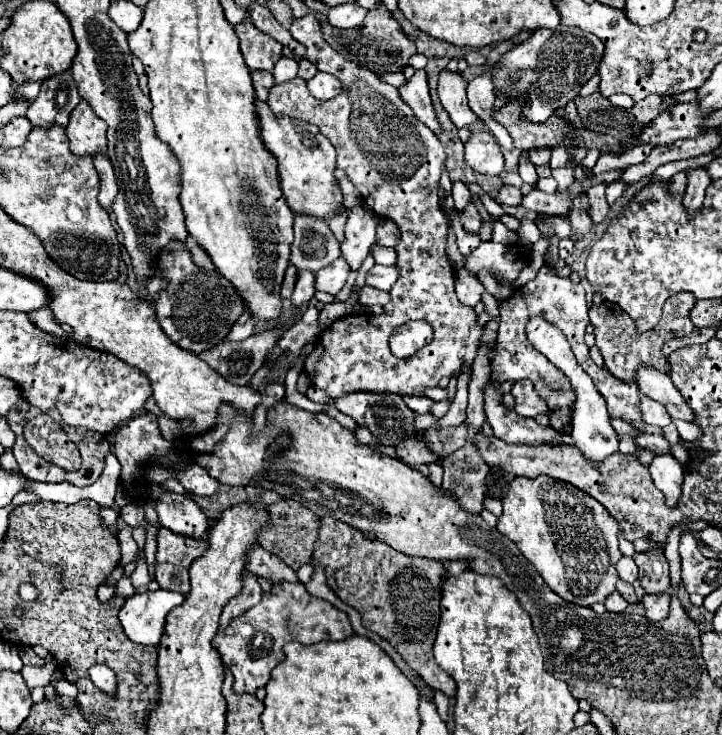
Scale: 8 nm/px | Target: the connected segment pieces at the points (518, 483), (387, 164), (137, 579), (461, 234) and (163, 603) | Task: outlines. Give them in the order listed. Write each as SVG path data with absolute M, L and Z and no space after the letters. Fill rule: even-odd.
M518 476L512 478L510 490L502 498L502 506L504 512L496 526L498 532L518 546L518 550L528 558L528 562L534 564L544 582L566 602L592 606L594 602L604 602L616 590L616 562L622 558L622 552L618 550L618 522L598 500L586 496L572 484L554 480L550 476L538 476L532 480Z
M316 16L294 18L290 34L306 46L306 58L318 70L330 72L342 82L342 94L332 100L316 100L310 96L304 80L290 80L274 84L268 106L276 114L286 114L318 126L338 152L338 168L348 174L366 206L380 218L394 220L400 228L400 244L396 246L400 278L390 290L392 300L384 306L382 314L350 314L328 326L318 338L314 352L306 358L304 372L312 386L324 390L330 398L352 392L422 396L426 388L438 386L444 376L450 378L452 374L460 374L464 362L472 364L482 336L474 308L462 306L456 298L454 266L444 252L448 218L438 196L440 174L446 160L444 146L428 126L422 126L422 122L414 118L410 106L402 102L398 88L407 81L402 72L378 76L372 70L342 58L342 54L326 42L322 22L318 22ZM418 318L432 324L434 340L410 356L410 360L400 360L390 352L388 338L396 326Z
M144 550L140 552L140 556L136 558L136 568L134 572L130 574L130 580L134 584L134 588L140 588L140 586L146 586L150 582L150 576L148 576L148 568L146 568L146 556L144 556Z
M456 208L450 212L450 218L452 218L452 230L454 230L454 234L456 234L456 244L458 244L460 252L462 252L464 256L468 256L468 254L480 244L478 234L472 234L472 232L468 232L468 230L462 226L462 222L460 222L460 212L458 212Z
M162 588L126 598L118 614L126 636L136 644L158 646L164 634L166 614L174 606L180 606L182 600L184 600L182 594Z

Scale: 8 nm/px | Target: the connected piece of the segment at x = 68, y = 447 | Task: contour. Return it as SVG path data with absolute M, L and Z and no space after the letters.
M40 414L24 426L24 440L42 458L54 462L66 472L74 472L78 470L78 466L82 466L82 458L78 454L76 444L70 442L62 426L58 426L48 414Z

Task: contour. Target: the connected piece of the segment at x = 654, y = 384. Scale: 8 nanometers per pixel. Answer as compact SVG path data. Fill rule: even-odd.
M642 368L638 370L638 388L642 390L642 394L664 404L672 418L686 420L690 424L694 422L694 412L690 412L690 406L686 406L686 400L682 398L682 394L678 394L668 374L662 374L654 368Z

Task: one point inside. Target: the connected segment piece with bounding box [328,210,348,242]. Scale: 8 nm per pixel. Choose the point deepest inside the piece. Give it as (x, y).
(337, 224)

